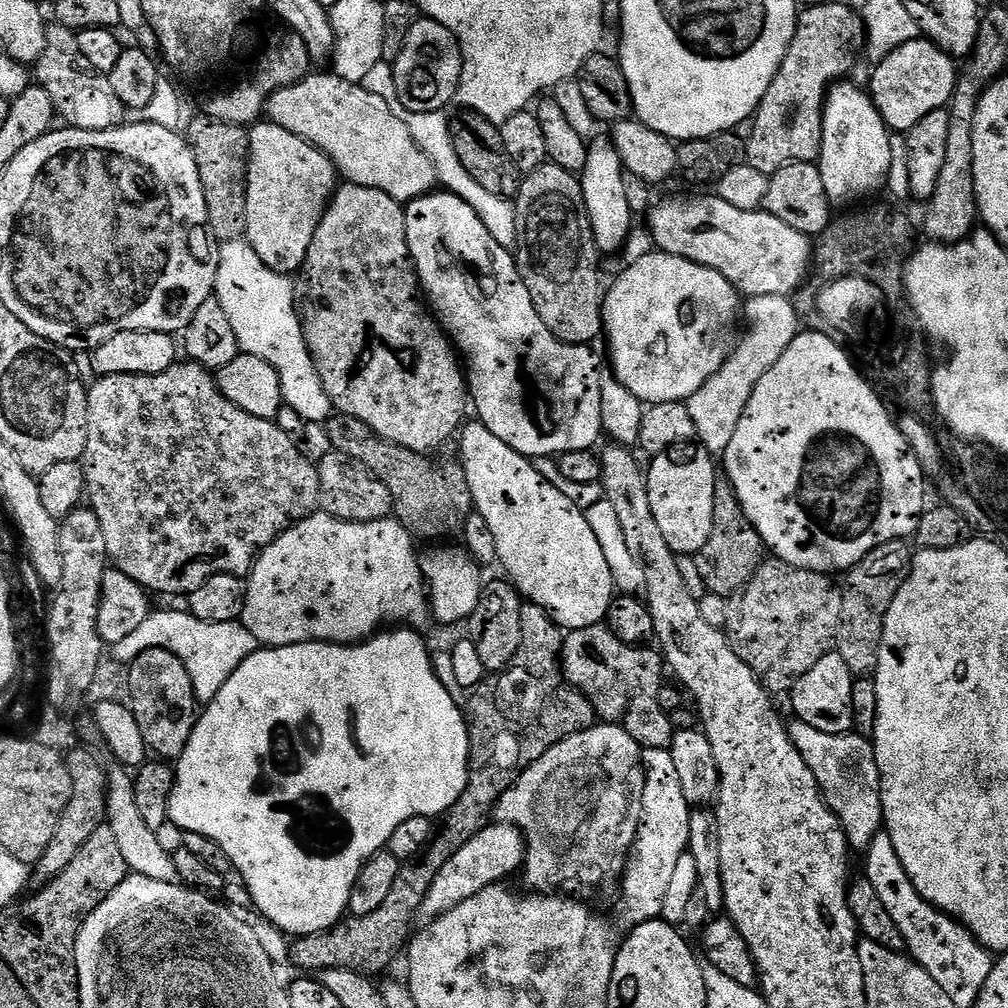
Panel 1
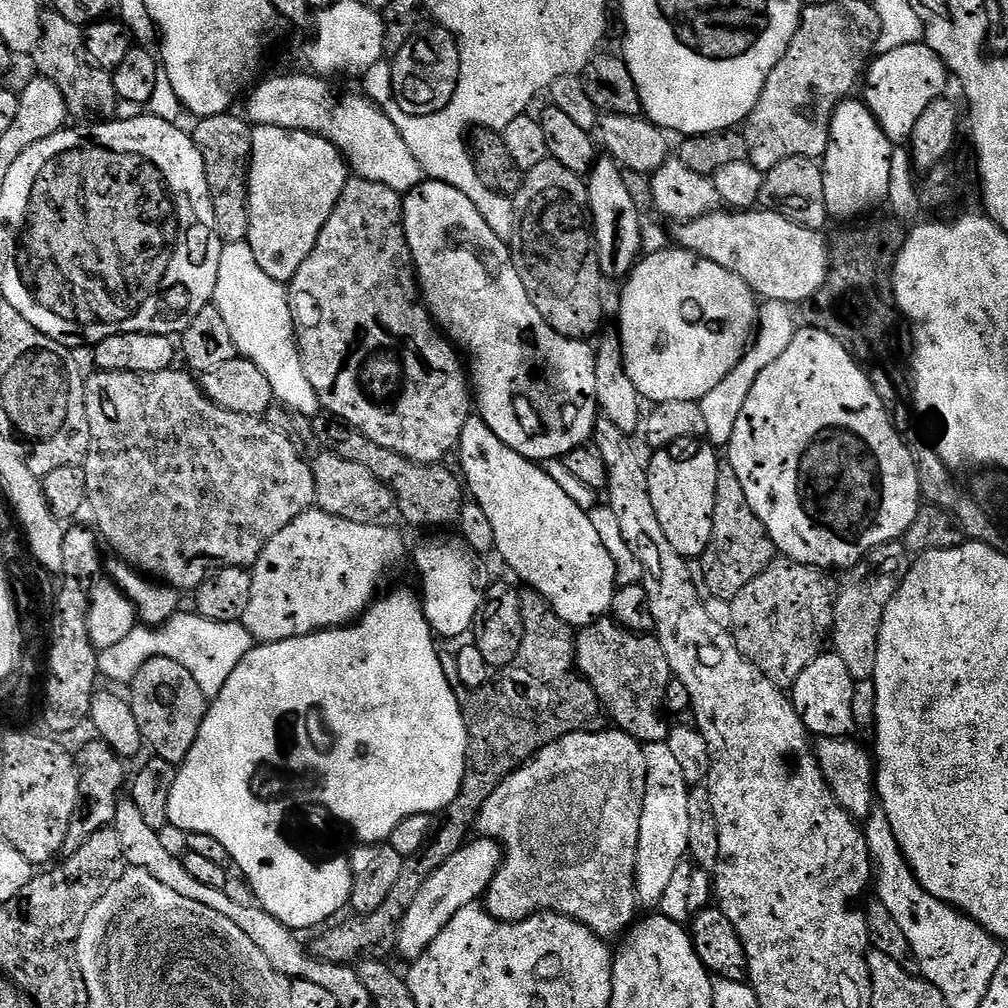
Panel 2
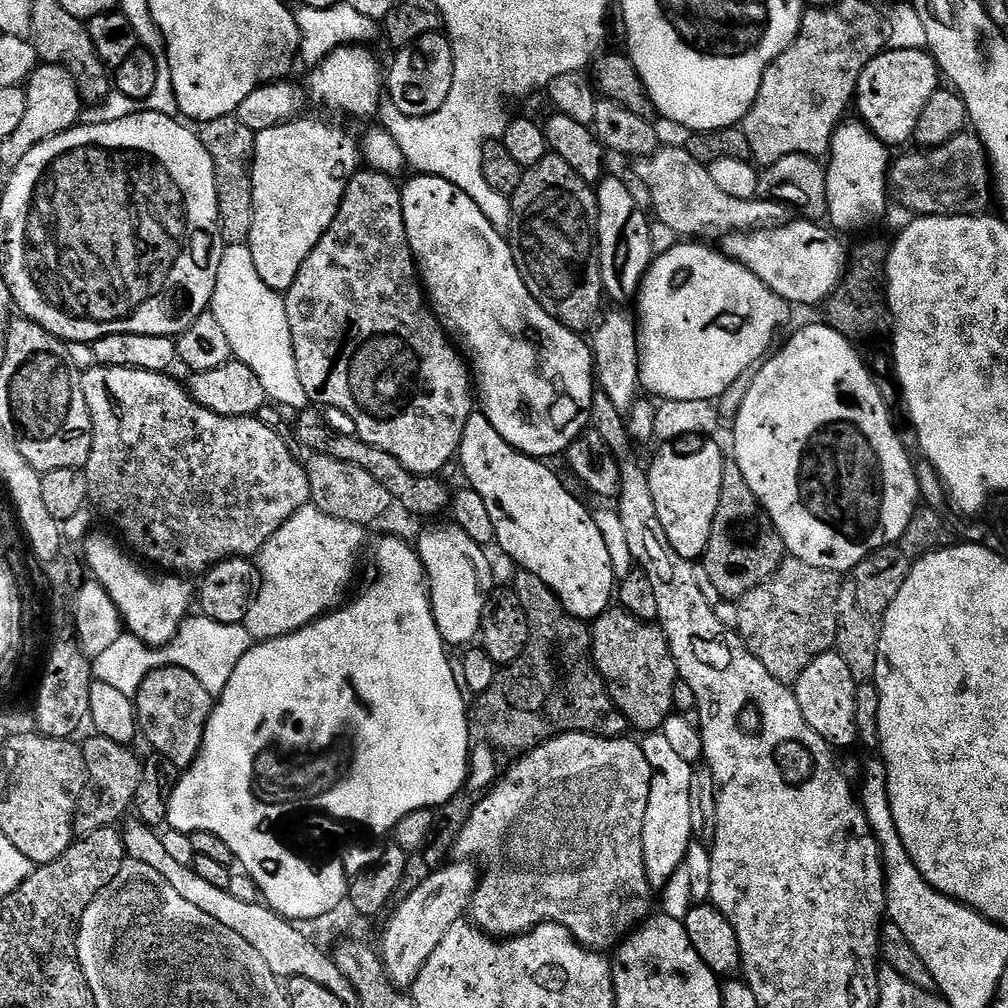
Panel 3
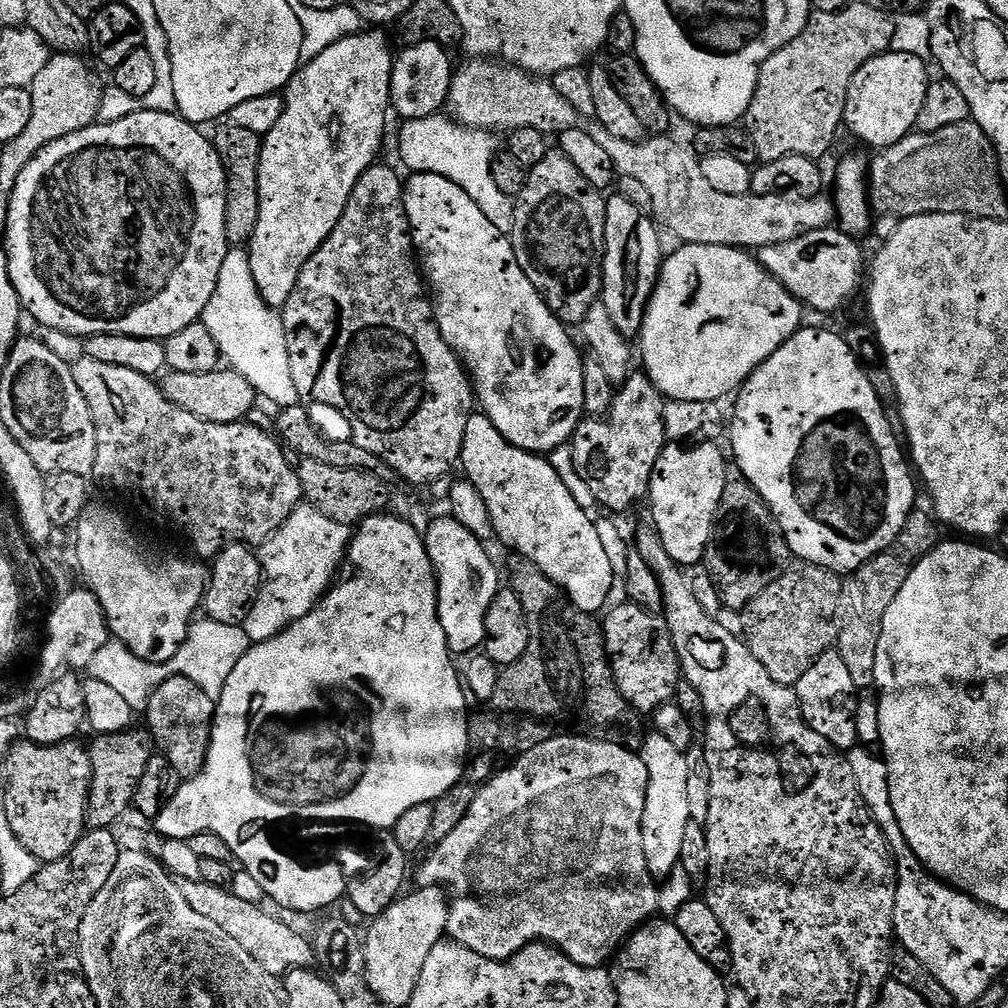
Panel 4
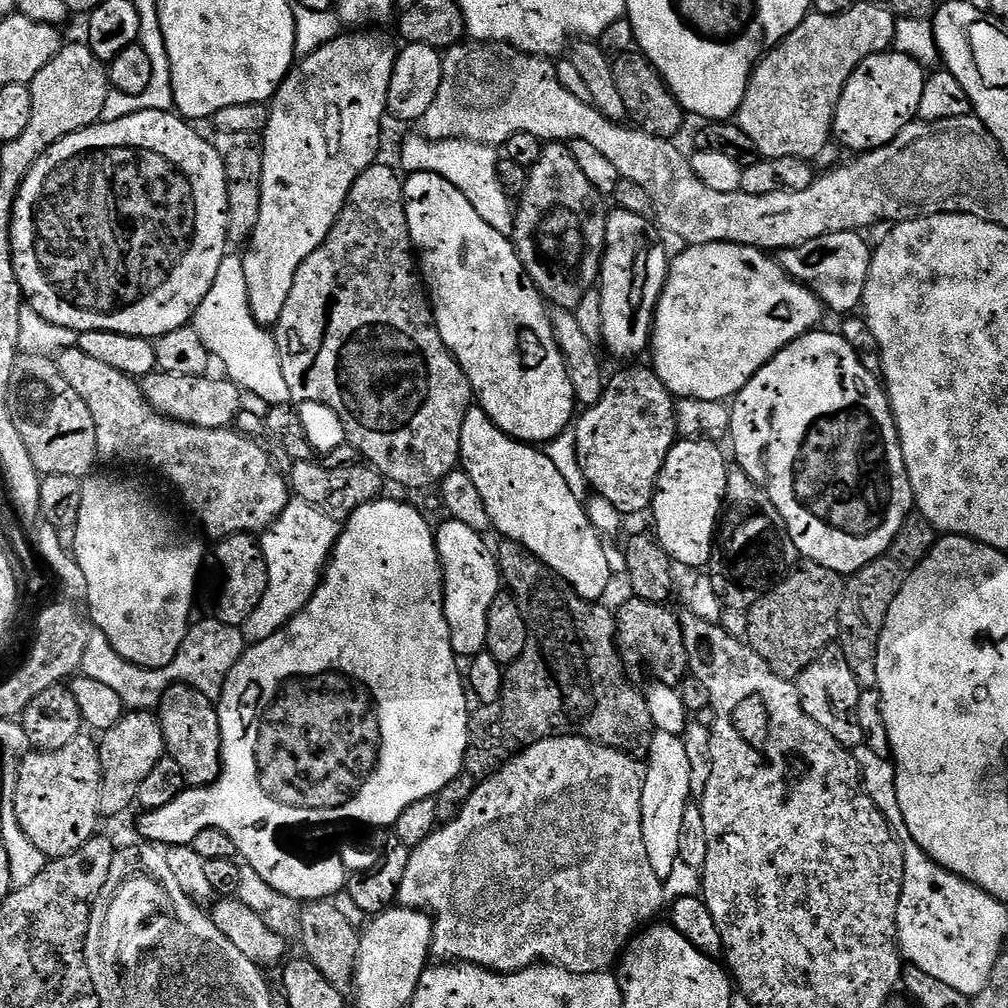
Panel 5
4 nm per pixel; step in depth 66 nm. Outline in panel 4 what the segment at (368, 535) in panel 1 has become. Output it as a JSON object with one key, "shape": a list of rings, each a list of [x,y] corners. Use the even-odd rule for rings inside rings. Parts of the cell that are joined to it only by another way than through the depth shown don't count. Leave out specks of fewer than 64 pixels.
{"shape":[[[304,502],[269,540],[264,541],[258,552],[264,578],[254,606],[242,625],[252,644],[261,644],[284,632],[294,622],[306,618],[306,614],[324,599],[325,592],[337,579],[340,564],[342,568],[345,563],[353,535],[349,525],[326,518],[326,514]]]}

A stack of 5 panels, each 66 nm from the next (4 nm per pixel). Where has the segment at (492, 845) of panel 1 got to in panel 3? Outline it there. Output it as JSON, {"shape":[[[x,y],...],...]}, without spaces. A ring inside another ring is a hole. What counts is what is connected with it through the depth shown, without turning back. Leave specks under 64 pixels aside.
{"shape":[[[450,862],[437,868],[430,878],[426,878],[426,882],[422,882],[422,886],[407,893],[403,897],[404,901],[401,899],[395,905],[396,913],[389,918],[384,928],[384,937],[378,943],[378,951],[389,980],[401,990],[411,989],[422,966],[426,966],[426,958],[430,958],[430,954],[438,950],[438,942],[446,938],[446,930],[461,923],[463,916],[460,915],[463,912],[465,915],[471,905],[478,883],[477,869],[468,862],[455,863]]]}

